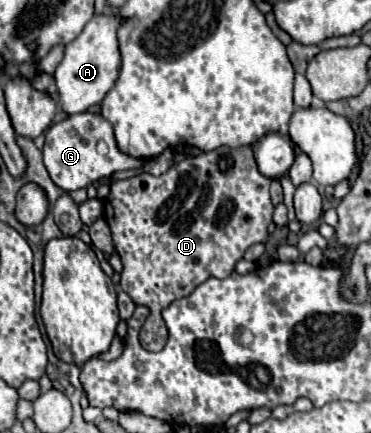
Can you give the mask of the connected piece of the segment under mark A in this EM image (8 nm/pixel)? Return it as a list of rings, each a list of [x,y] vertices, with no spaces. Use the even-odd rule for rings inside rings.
[[[94,16],[82,34],[66,46],[66,54],[56,68],[54,80],[58,88],[58,104],[66,114],[80,114],[88,108],[100,104],[118,78],[120,68],[120,50],[116,40],[116,30],[120,20],[112,16]]]

